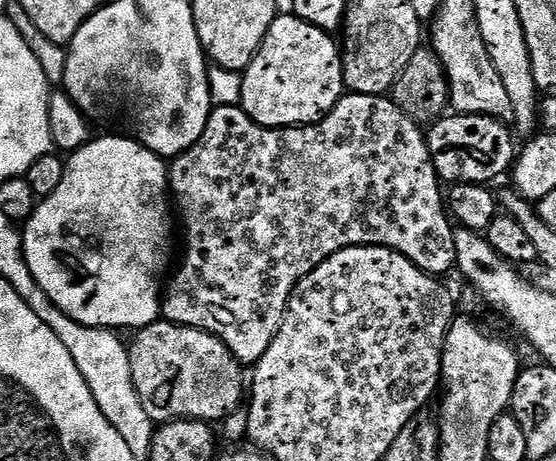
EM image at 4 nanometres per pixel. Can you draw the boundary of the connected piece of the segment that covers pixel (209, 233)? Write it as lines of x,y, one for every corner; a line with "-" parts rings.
357,92
345,94
340,97
340,101
332,107
332,111
324,117
323,120
317,120
315,124
305,124
298,128
264,128
260,124
255,124
251,118
245,114
244,109
239,106
233,108
220,108
220,106
213,107
213,110
208,115
206,128
198,142
192,148
186,149
183,154
175,157
170,164
170,196
174,201
175,211
178,213
178,220
184,223
184,257
180,260
180,269
172,276
172,281
167,281
166,287
162,292
162,316
167,323
181,324
187,328
201,328
203,332
209,332
211,336
217,336
226,347
234,354
234,358
239,360
241,365
255,366
262,358
262,354
266,354
266,350
270,346
270,342
276,336
276,330
280,327
281,319
286,311
288,298
292,291
296,289
296,285
300,283
301,278
307,276
308,273
313,272
314,269
328,256
333,256
336,252
341,252
344,248
362,248
371,246
373,248
388,248
391,252
397,252
407,258
414,266
418,266
423,272
437,278
443,277
443,272
453,271
454,268
454,249
452,246
452,233
454,231
453,225
450,223
449,213
446,211
446,196
442,189
442,181
436,174
436,167
432,165
432,154
428,149
428,142
425,133
422,131
421,125
413,121
410,117
405,115
397,105
387,95
383,96
367,96
366,94
358,94

